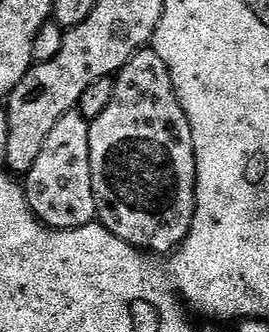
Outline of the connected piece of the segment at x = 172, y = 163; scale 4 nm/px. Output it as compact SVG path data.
M153 47L141 48L128 63L114 76L114 93L112 102L108 102L108 108L100 118L90 121L90 161L92 162L92 194L96 198L98 207L97 219L116 238L128 242L134 248L141 248L151 254L169 254L179 248L188 238L188 230L192 226L194 207L196 206L196 150L192 142L192 126L188 122L188 114L180 106L180 98L176 98L176 90L172 86L172 78L168 66L164 66L164 58L154 52Z

